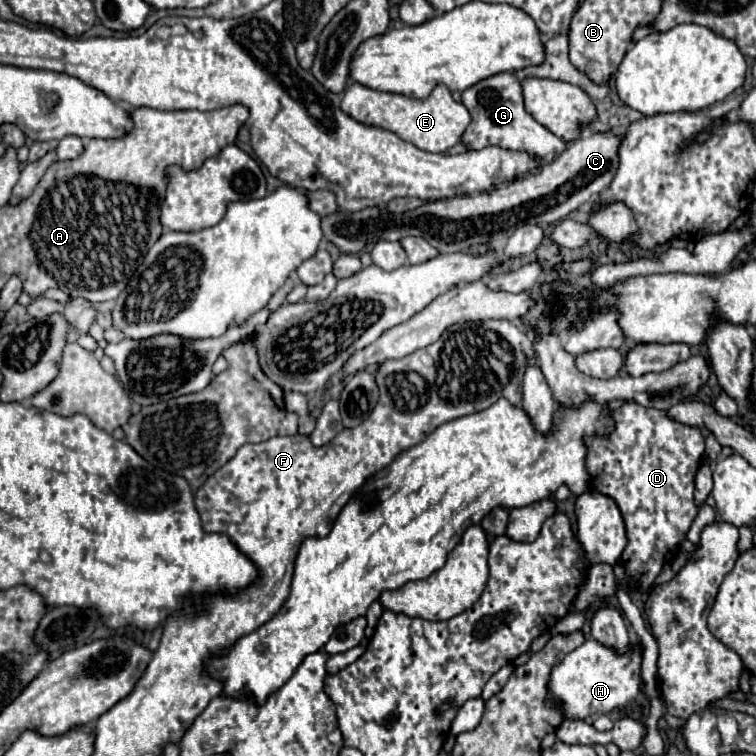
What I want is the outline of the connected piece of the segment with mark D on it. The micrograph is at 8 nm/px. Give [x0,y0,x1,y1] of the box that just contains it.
[583,402,705,590]

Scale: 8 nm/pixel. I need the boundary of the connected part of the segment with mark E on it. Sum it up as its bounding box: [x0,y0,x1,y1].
[341,82,471,152]

